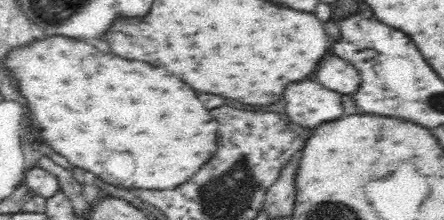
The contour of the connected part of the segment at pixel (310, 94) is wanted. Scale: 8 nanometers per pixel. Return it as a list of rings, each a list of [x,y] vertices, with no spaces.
[[[302,79],[296,83],[290,83],[284,89],[284,101],[286,101],[286,113],[292,121],[314,127],[322,125],[326,121],[334,121],[344,115],[341,97],[332,89],[326,89],[318,81]]]

